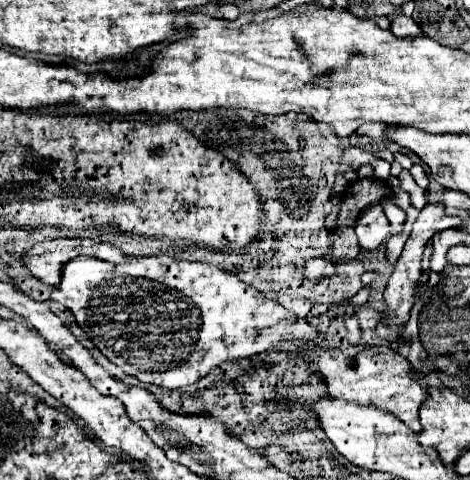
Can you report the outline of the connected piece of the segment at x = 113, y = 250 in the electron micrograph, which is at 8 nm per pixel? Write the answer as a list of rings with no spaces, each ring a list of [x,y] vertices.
[[[75,237],[75,239],[53,239],[37,243],[25,251],[21,261],[43,283],[57,287],[61,283],[65,263],[79,255],[97,257],[109,263],[127,263],[131,259],[131,255],[125,255],[113,243]]]

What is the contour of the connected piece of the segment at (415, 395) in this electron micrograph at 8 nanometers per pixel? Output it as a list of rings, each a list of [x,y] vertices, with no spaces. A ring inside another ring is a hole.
[[[367,347],[355,357],[345,357],[341,351],[327,351],[319,355],[307,355],[311,371],[321,373],[329,385],[329,393],[335,399],[347,399],[357,405],[373,405],[381,411],[397,415],[415,433],[421,433],[419,407],[427,399],[427,389],[413,377],[413,365],[391,347]]]

